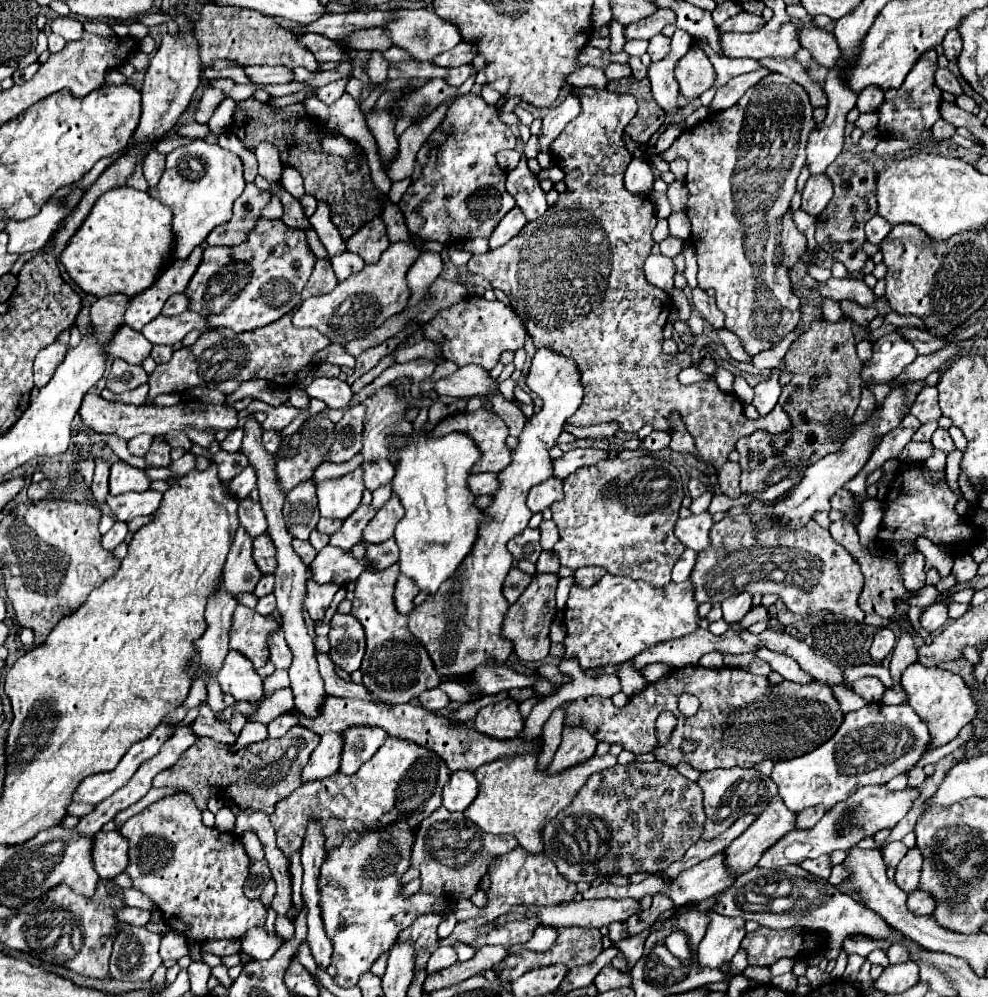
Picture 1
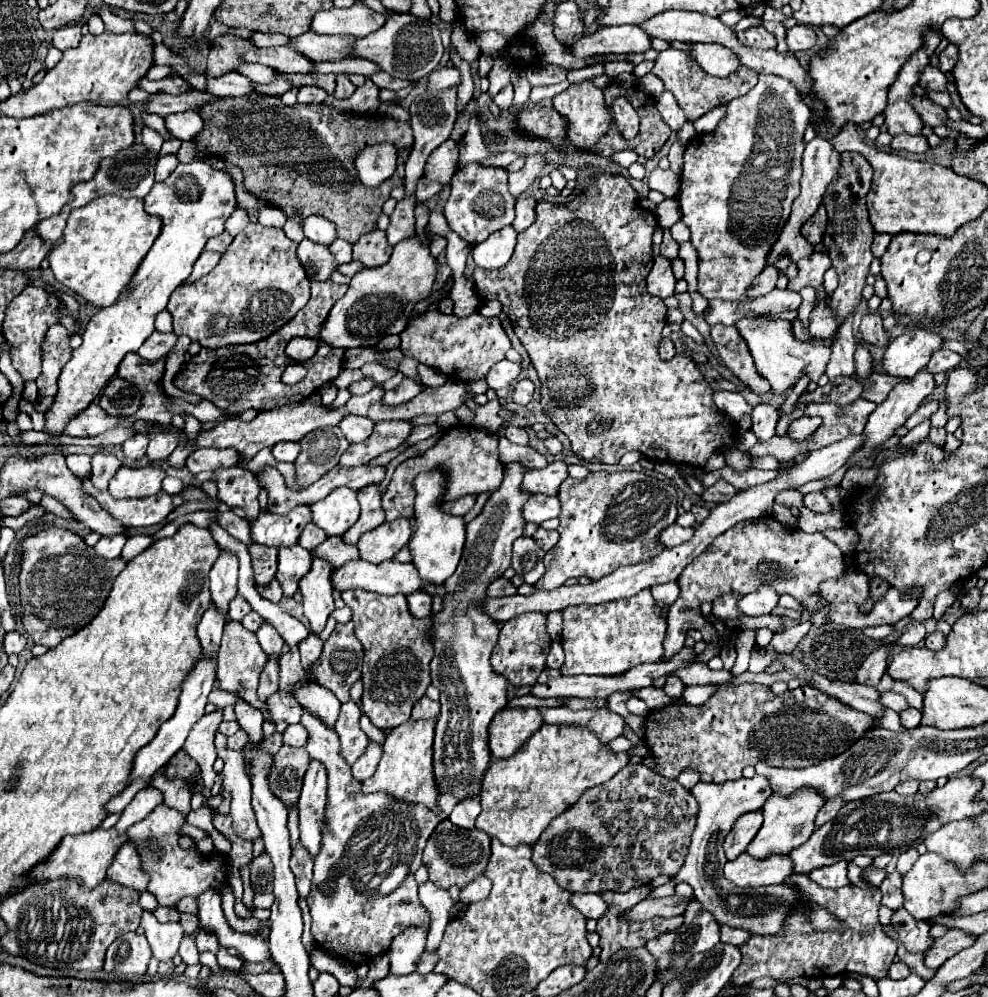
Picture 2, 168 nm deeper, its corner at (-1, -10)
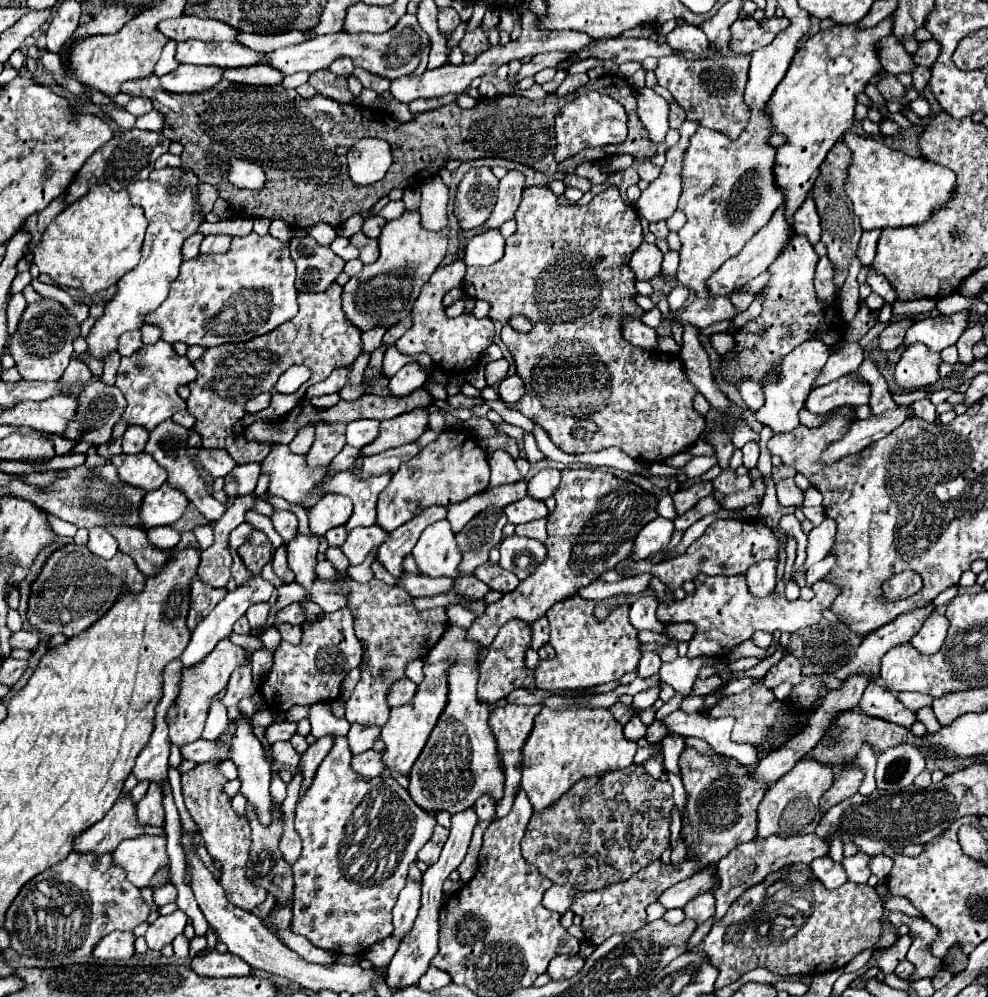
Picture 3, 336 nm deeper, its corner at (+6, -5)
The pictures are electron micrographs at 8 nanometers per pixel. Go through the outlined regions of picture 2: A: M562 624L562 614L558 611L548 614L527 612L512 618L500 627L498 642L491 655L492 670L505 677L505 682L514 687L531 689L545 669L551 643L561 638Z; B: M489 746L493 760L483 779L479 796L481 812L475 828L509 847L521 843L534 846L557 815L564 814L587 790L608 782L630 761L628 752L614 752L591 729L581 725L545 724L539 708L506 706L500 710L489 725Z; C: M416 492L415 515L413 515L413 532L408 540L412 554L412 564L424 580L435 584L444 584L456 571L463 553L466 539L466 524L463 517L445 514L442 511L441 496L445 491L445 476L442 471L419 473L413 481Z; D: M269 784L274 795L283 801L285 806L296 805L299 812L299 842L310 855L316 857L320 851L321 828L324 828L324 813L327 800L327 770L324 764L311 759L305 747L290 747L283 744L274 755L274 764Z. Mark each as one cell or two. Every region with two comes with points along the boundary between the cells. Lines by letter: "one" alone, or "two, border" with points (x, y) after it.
A: two, border (547, 614), (546, 631), (552, 641)
B: two, border (544, 723), (512, 754), (504, 758), (493, 758)
C: one
D: two, border (311, 759), (304, 771), (302, 786), (296, 799), (296, 804)

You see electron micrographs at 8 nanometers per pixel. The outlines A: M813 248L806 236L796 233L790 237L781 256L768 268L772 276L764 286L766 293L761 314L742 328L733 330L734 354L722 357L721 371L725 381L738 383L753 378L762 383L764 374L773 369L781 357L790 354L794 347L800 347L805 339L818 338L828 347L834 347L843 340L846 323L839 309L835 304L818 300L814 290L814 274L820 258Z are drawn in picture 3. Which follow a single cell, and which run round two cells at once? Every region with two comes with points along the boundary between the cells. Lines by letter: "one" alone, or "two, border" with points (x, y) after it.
A: one

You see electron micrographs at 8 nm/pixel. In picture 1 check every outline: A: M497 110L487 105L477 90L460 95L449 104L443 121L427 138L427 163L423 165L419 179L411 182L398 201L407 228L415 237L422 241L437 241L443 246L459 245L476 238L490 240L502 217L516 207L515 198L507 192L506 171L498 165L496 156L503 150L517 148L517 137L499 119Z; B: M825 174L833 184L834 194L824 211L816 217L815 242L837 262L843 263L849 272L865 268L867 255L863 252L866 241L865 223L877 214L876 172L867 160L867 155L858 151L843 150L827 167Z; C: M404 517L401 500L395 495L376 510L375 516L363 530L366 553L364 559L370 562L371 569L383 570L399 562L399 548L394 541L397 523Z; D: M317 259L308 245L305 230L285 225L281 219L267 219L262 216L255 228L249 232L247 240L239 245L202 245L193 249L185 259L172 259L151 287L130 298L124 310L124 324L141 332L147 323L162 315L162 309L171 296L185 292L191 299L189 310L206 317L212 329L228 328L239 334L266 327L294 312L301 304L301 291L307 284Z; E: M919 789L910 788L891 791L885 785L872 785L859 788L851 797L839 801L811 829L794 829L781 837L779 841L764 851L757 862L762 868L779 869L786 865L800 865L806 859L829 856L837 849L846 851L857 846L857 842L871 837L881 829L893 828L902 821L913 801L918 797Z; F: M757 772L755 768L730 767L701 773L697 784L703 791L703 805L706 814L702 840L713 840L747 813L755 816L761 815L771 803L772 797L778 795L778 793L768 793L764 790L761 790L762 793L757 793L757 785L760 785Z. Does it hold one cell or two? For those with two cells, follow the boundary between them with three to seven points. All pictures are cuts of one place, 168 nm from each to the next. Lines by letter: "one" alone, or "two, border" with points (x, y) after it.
A: one
B: one
C: two, border (393, 538), (390, 537), (381, 542), (365, 543)
D: two, border (205, 245), (196, 271), (188, 281), (184, 291)
E: one
F: one

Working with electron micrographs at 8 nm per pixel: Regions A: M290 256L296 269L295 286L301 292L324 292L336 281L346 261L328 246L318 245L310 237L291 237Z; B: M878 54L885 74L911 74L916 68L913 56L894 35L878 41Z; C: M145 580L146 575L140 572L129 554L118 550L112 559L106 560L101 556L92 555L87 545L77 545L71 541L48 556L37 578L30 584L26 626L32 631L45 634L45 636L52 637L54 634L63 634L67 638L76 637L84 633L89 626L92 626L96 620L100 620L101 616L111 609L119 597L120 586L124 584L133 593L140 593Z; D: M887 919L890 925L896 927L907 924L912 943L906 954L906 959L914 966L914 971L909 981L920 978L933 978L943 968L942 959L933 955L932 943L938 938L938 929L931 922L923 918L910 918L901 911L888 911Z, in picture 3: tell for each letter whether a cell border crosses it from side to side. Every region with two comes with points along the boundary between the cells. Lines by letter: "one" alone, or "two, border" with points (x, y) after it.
A: one
B: one
C: one
D: one

